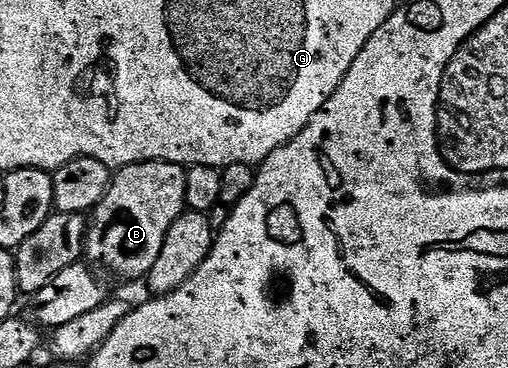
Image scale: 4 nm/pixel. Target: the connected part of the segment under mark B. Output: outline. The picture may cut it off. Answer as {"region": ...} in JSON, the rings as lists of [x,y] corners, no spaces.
{"region":[[[149,160],[143,164],[129,164],[127,168],[117,169],[111,179],[108,194],[96,205],[88,224],[88,239],[85,251],[91,265],[103,264],[114,276],[122,280],[138,280],[149,277],[156,258],[160,258],[160,246],[176,218],[186,208],[187,169],[181,164],[170,164],[166,160]]]}

